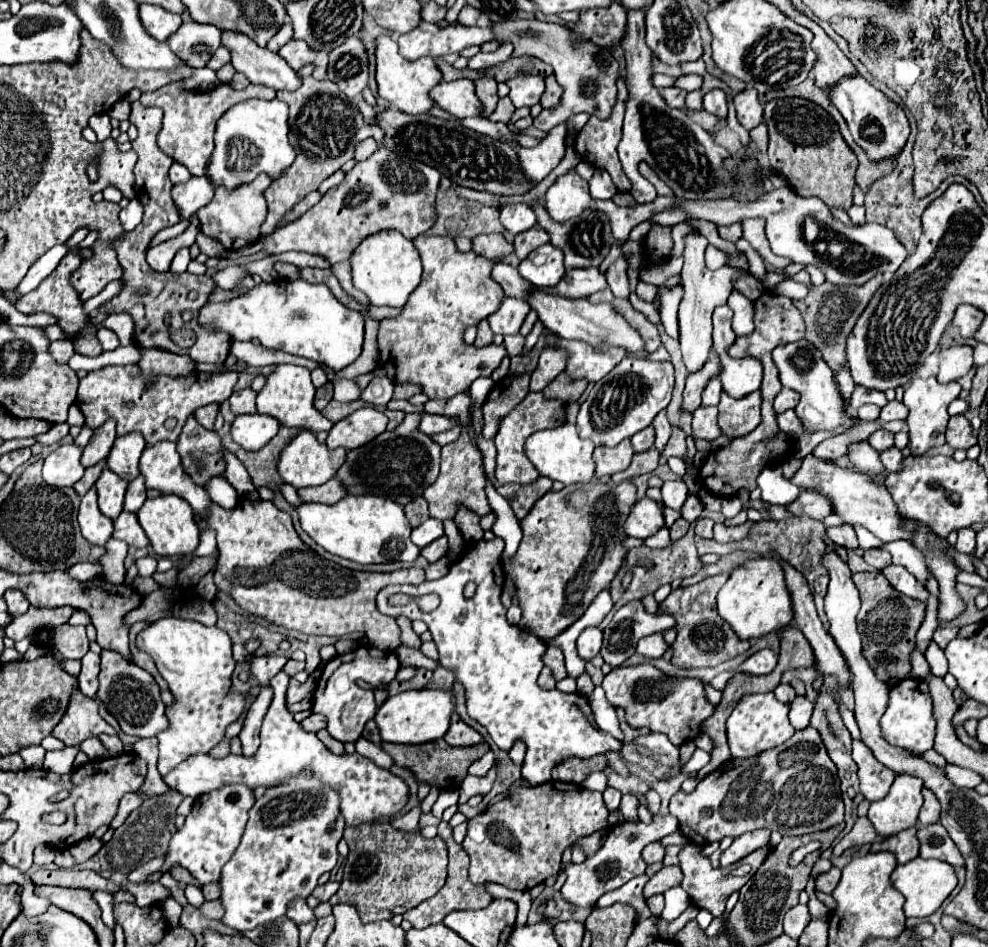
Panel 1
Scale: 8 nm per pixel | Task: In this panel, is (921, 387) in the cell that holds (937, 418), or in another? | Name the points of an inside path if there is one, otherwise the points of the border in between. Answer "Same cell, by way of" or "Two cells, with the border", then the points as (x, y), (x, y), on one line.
Same cell, by way of (929, 403)

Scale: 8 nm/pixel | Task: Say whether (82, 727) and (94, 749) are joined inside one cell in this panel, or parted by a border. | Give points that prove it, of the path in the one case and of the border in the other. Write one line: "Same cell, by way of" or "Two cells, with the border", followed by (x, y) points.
Two cells, with the border (79, 745), (88, 738), (98, 737)

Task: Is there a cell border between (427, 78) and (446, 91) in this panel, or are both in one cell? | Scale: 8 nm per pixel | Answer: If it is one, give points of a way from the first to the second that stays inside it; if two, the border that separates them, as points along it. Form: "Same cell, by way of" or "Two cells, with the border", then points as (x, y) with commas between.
Two cells, with the border (435, 104), (430, 96), (430, 92), (434, 86), (443, 81)

